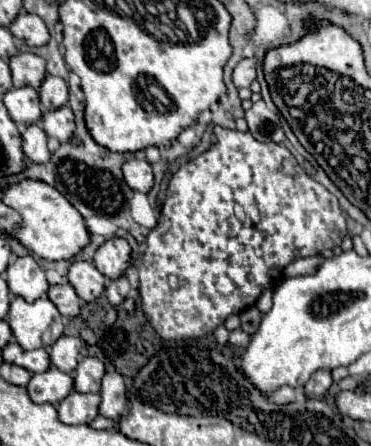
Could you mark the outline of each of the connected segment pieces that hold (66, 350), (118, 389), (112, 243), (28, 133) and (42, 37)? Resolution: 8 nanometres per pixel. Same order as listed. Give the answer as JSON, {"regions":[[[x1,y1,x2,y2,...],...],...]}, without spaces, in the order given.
{"regions":[[[60,336,52,346,50,346,50,362,60,368,66,374,72,374,78,366,80,358,80,346,82,340,76,336]],[[118,372,104,374,100,396,102,396,102,402,100,402,100,414,102,416,116,420,124,414,128,400,126,400,124,378]],[[124,238,106,240,94,254,94,266,108,278,118,278,124,274,130,262,130,244]],[[30,124,22,132,22,150,32,162,46,162,50,158,46,148,46,134,38,124]],[[20,12,16,16,16,20,8,26,8,30,12,32,14,38,18,38,20,42,24,42,28,46,42,46,50,40,46,24,36,14]]]}

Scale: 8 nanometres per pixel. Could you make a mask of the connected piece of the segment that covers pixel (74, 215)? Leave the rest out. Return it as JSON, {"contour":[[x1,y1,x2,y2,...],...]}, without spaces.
{"contour":[[24,178,16,184,6,184,2,188,2,202,22,216,22,222,16,224,12,236,44,260,72,260,72,256,90,240,80,212,60,192,56,192,56,188,42,180]]}

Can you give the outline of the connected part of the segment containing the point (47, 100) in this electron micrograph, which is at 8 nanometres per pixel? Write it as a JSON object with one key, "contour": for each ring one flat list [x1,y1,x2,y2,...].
{"contour":[[46,76,44,82,40,84,38,88,38,94,40,94,40,104,46,108,46,110,54,110,54,108,60,108,68,102,68,86,62,78,58,76]]}

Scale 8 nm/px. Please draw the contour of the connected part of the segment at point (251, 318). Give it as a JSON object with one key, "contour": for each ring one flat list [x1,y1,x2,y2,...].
{"contour":[[252,306,252,308,246,308,242,314,240,314,240,320,242,320,242,330,244,332,248,332,248,334,252,334,252,332,256,332,256,324,260,324,260,320,262,320,262,312,256,308,256,306]]}

